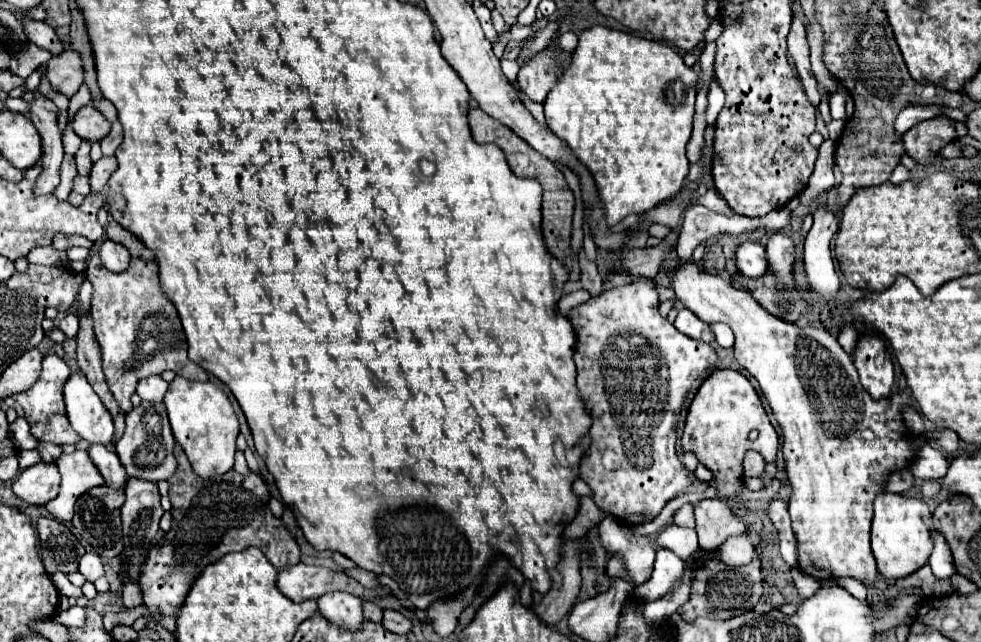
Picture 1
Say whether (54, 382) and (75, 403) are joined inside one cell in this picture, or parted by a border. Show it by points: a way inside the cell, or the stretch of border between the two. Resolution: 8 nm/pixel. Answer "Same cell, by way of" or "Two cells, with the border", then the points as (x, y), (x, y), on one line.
Two cells, with the border (71, 373), (64, 385), (63, 396), (70, 425), (81, 438)

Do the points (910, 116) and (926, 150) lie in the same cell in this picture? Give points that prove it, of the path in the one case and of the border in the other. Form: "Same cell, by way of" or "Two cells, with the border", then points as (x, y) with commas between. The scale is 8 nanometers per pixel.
Two cells, with the border (903, 136), (904, 133), (906, 133), (906, 131), (909, 131), (912, 127), (915, 127), (919, 122), (944, 116)

